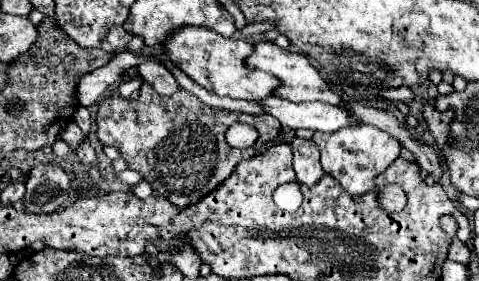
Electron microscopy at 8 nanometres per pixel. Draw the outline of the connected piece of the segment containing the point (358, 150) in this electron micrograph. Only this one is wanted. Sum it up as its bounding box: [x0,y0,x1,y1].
[312,124,402,196]

